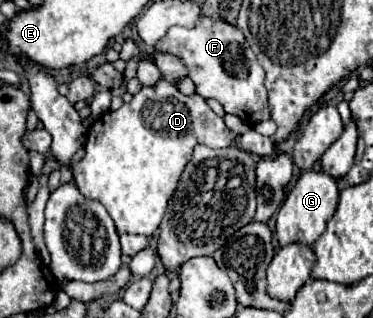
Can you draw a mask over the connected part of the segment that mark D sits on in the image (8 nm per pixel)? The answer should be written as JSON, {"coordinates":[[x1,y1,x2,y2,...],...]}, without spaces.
{"coordinates":[[162,79,156,87,142,87,130,103,124,103,118,111,104,113,88,129,86,155,82,161,72,163,74,183,86,199,98,201,106,207,118,233,138,233,150,237,160,227,168,199,172,197,188,159,192,159,194,145,204,143,208,147,228,147,232,141,232,131,224,125,224,119,210,109,204,97,198,93,186,97]]}

